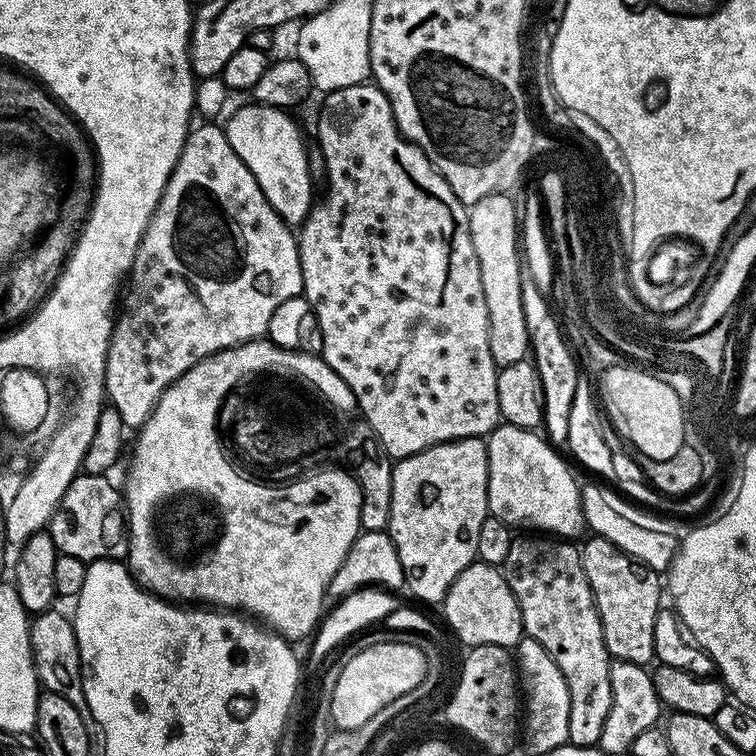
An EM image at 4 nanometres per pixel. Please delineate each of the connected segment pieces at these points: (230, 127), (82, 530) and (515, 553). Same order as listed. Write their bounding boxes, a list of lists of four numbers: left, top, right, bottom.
[[226,102,314,226],[46,472,126,562],[502,534,612,748]]

